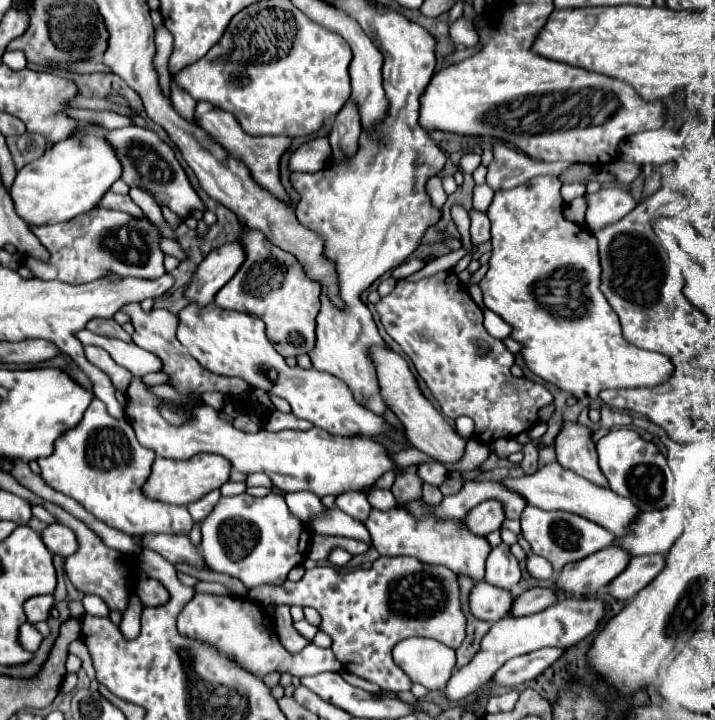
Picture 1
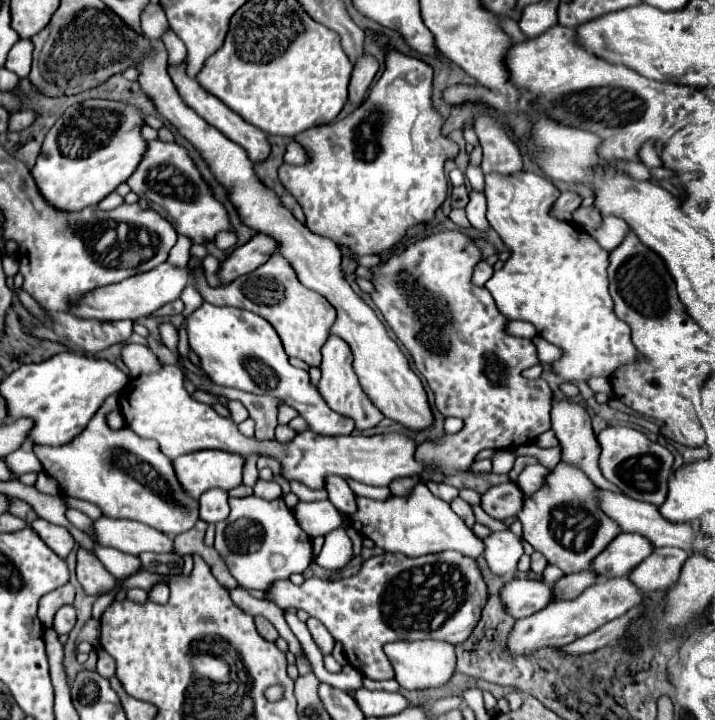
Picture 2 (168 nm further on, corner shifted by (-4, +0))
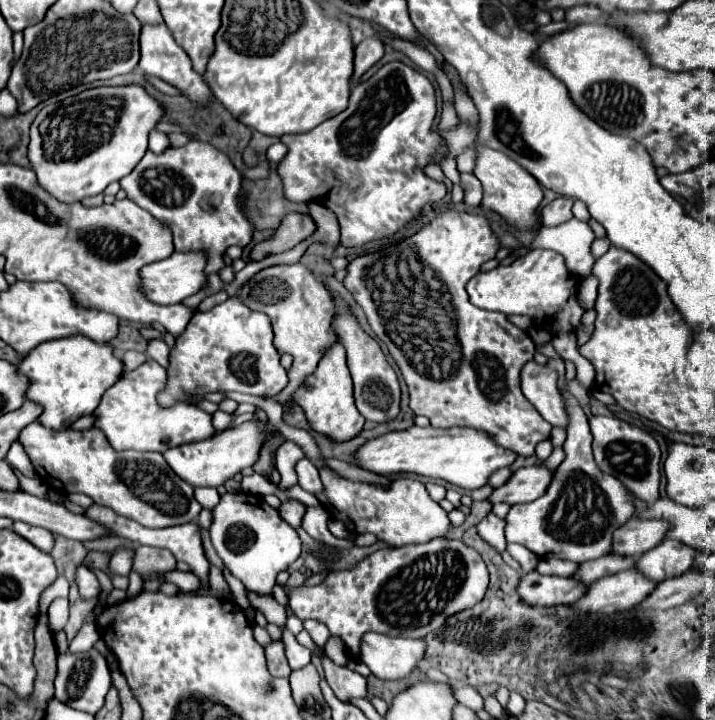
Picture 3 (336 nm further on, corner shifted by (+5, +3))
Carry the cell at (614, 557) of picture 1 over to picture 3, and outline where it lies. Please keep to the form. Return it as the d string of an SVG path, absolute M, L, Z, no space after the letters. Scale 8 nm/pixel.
M631 517L625 525L621 525L613 533L611 553L621 557L639 557L649 549L657 547L663 541L667 529L669 525L665 521L657 521L657 519L643 521Z

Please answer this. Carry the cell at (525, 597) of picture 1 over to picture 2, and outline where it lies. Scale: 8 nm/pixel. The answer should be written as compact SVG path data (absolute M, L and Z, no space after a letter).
M584 570L578 574L566 574L554 584L554 596L556 600L572 600L574 596L582 594L588 586L596 582L596 572L594 570Z

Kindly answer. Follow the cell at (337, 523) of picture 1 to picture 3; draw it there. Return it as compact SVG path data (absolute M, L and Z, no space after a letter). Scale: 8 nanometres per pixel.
M287 499L283 501L283 505L279 507L279 515L295 529L301 527L303 523L303 517L305 517L305 511L307 511L307 505L297 501L297 499Z

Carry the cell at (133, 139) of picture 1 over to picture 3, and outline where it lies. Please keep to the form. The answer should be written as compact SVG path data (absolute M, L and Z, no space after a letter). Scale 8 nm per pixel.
M189 141L185 147L169 147L159 155L147 151L141 163L119 183L131 201L171 229L175 251L201 249L201 253L209 253L205 275L223 267L221 253L229 245L245 247L251 241L253 223L239 209L241 175L229 157L209 143Z

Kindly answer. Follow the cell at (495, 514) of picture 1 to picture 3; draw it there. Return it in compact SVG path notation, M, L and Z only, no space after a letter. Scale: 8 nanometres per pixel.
M541 465L535 467L523 467L517 469L507 483L503 483L501 487L493 489L493 493L489 495L489 503L509 503L509 505L517 505L517 503L529 503L537 497L541 497L541 493L545 493L549 481L551 481L551 471L547 471Z

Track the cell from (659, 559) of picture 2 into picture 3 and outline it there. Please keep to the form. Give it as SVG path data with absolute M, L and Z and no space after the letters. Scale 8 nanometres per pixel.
M663 539L655 549L647 551L635 561L635 569L653 583L661 583L669 577L679 577L681 573L689 571L695 555L695 549L673 539Z

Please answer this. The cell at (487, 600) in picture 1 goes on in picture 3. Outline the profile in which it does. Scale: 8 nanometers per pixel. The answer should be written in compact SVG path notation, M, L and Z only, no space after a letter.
M531 571L521 577L517 593L527 605L571 605L585 593L585 585L571 577L545 577Z

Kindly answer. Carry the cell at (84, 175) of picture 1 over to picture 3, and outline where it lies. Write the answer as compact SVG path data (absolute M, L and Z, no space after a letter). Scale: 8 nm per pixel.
M139 85L95 87L49 105L39 111L31 125L29 161L37 181L63 203L103 193L109 183L119 181L135 169L147 151L149 131L161 119L163 109L159 101Z

